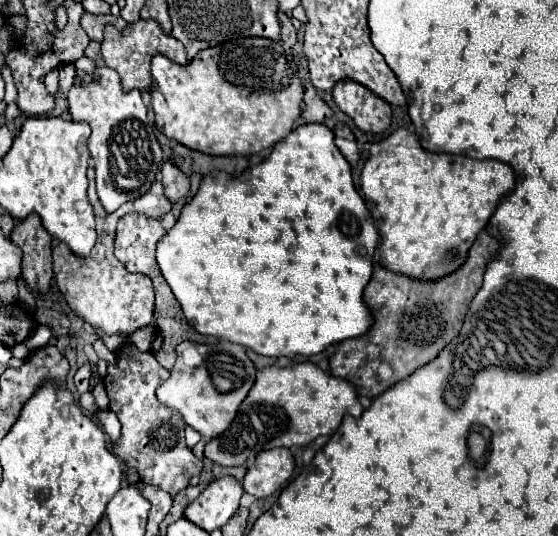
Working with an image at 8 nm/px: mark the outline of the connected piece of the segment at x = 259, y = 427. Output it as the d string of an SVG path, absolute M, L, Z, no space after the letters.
M312 362L292 364L286 368L270 366L256 374L256 382L242 402L236 420L220 438L212 440L204 448L204 456L222 466L246 464L256 456L256 450L308 446L318 436L330 436L342 422L344 414L358 418L364 412L354 384L344 378L330 376Z

